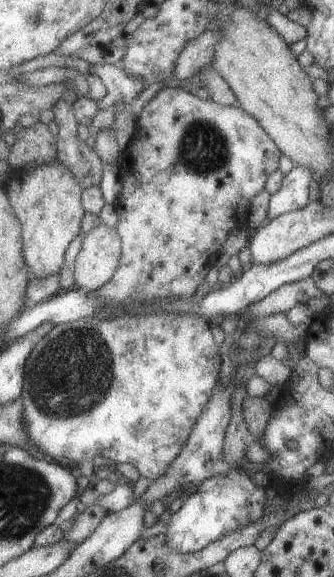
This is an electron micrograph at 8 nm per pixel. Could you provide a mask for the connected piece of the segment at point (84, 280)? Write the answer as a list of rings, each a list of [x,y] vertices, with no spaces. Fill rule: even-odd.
[[[101,225],[85,235],[83,247],[73,266],[77,288],[99,291],[121,268],[124,240],[119,228]]]

